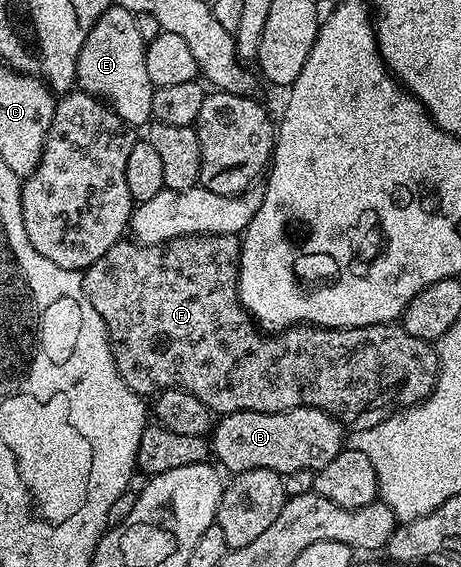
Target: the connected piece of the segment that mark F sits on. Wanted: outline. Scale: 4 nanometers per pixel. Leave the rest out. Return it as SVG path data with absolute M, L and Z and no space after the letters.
M194 234L162 242L160 246L140 246L134 240L120 240L117 244L113 244L113 248L109 248L109 252L105 252L105 256L101 256L101 260L97 260L87 270L82 271L85 297L89 300L89 304L93 304L93 308L97 308L97 316L101 316L107 329L107 336L111 339L111 355L117 364L117 372L134 394L154 396L160 390L184 390L197 396L201 404L205 404L219 416L242 410L285 412L289 408L312 406L321 412L332 414L343 423L344 427L364 430L381 424L381 420L385 420L397 410L406 410L409 406L425 401L433 392L435 382L439 378L439 355L436 347L425 340L417 340L417 336L409 336L409 332L405 332L399 324L378 322L365 328L348 330L326 330L323 326L304 324L282 331L281 336L264 336L251 315L239 303L239 243L240 239L234 234Z

